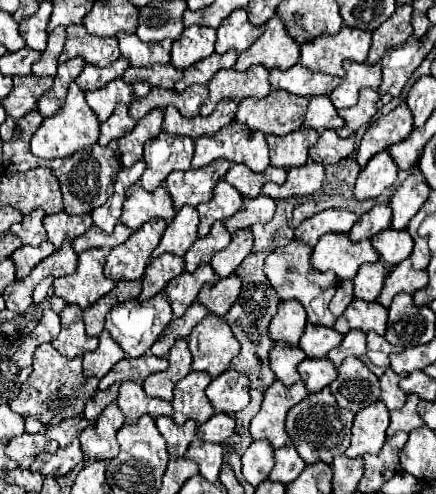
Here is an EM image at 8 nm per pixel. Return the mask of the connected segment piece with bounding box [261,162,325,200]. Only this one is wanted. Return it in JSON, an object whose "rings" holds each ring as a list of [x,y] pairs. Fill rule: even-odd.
{"rings":[[[307,162],[305,166],[289,170],[287,182],[281,186],[267,182],[261,188],[261,194],[271,196],[273,200],[291,198],[291,196],[309,196],[321,188],[323,180],[325,180],[325,168],[317,162]]]}

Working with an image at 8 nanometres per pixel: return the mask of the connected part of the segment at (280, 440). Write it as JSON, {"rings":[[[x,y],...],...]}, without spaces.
{"rings":[[[275,380],[267,390],[261,404],[261,410],[251,420],[251,436],[253,440],[269,440],[273,448],[281,448],[287,444],[285,432],[285,416],[287,412],[299,404],[307,396],[305,384],[299,380],[293,386],[285,386]]]}

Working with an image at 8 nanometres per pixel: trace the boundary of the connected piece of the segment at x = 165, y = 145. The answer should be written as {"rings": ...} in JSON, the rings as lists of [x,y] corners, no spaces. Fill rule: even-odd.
{"rings":[[[161,132],[155,140],[145,144],[147,172],[141,176],[141,186],[149,192],[155,190],[173,170],[189,170],[191,158],[193,140],[189,136]]]}

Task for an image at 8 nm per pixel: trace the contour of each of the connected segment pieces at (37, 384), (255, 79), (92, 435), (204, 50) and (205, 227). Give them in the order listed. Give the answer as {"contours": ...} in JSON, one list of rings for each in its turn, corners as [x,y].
{"contours":[[[[41,344],[33,356],[33,372],[21,384],[21,392],[11,400],[11,410],[21,416],[35,416],[43,424],[59,424],[61,420],[79,416],[85,402],[95,394],[99,380],[87,378],[81,370],[83,358],[67,358],[59,354],[51,344]]],[[[251,66],[245,72],[221,70],[213,80],[207,84],[209,96],[201,106],[199,114],[209,116],[215,110],[215,104],[221,100],[235,100],[241,102],[243,98],[265,98],[271,92],[269,86],[269,70],[263,66]]],[[[109,404],[101,416],[97,418],[95,426],[89,426],[81,432],[79,442],[83,454],[93,462],[93,460],[111,460],[119,454],[119,444],[117,444],[117,430],[125,424],[125,416],[119,410],[117,404]]],[[[189,26],[183,30],[183,36],[177,42],[173,42],[171,64],[179,70],[185,70],[191,64],[211,56],[213,52],[215,52],[215,28]]],[[[219,180],[215,190],[213,190],[213,198],[209,202],[197,206],[199,236],[201,238],[207,236],[213,222],[225,220],[227,216],[233,216],[241,208],[241,200],[243,200],[243,196],[231,184],[227,184],[225,180]]]]}

